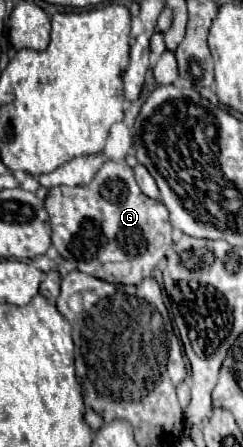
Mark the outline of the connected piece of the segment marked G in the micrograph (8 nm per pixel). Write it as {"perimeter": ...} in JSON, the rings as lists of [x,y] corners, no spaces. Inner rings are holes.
{"perimeter":[[[105,161],[89,185],[83,187],[63,185],[49,189],[49,195],[45,197],[45,209],[51,217],[49,219],[51,241],[57,247],[57,251],[65,259],[75,263],[79,271],[105,279],[109,283],[125,283],[125,285],[141,283],[141,277],[149,275],[149,271],[155,267],[155,261],[161,257],[165,247],[171,245],[171,223],[165,205],[151,201],[139,191],[133,177],[133,169],[125,161],[119,163]]]}

